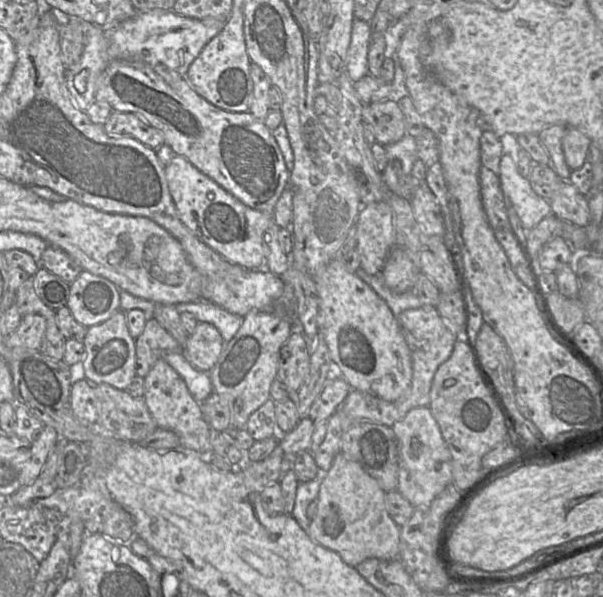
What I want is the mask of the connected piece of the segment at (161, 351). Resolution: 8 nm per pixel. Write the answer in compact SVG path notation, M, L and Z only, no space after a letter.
M148 317L143 332L135 339L135 373L144 378L159 358L169 352L181 351L179 343L154 317Z

